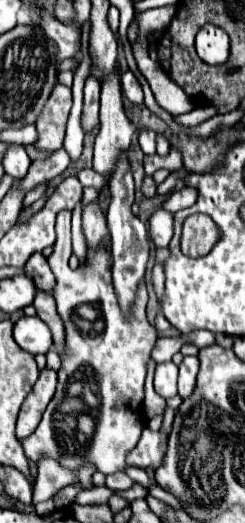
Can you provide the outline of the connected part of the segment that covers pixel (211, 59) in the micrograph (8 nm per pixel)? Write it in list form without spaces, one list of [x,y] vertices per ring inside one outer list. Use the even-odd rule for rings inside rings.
[[[205,25],[195,39],[197,55],[207,65],[225,65],[229,59],[229,35],[217,25]]]

